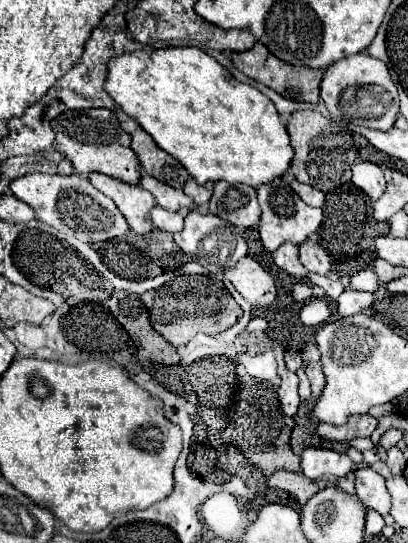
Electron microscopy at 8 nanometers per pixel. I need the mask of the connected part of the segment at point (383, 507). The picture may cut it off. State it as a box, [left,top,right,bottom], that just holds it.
[355,468,391,516]

